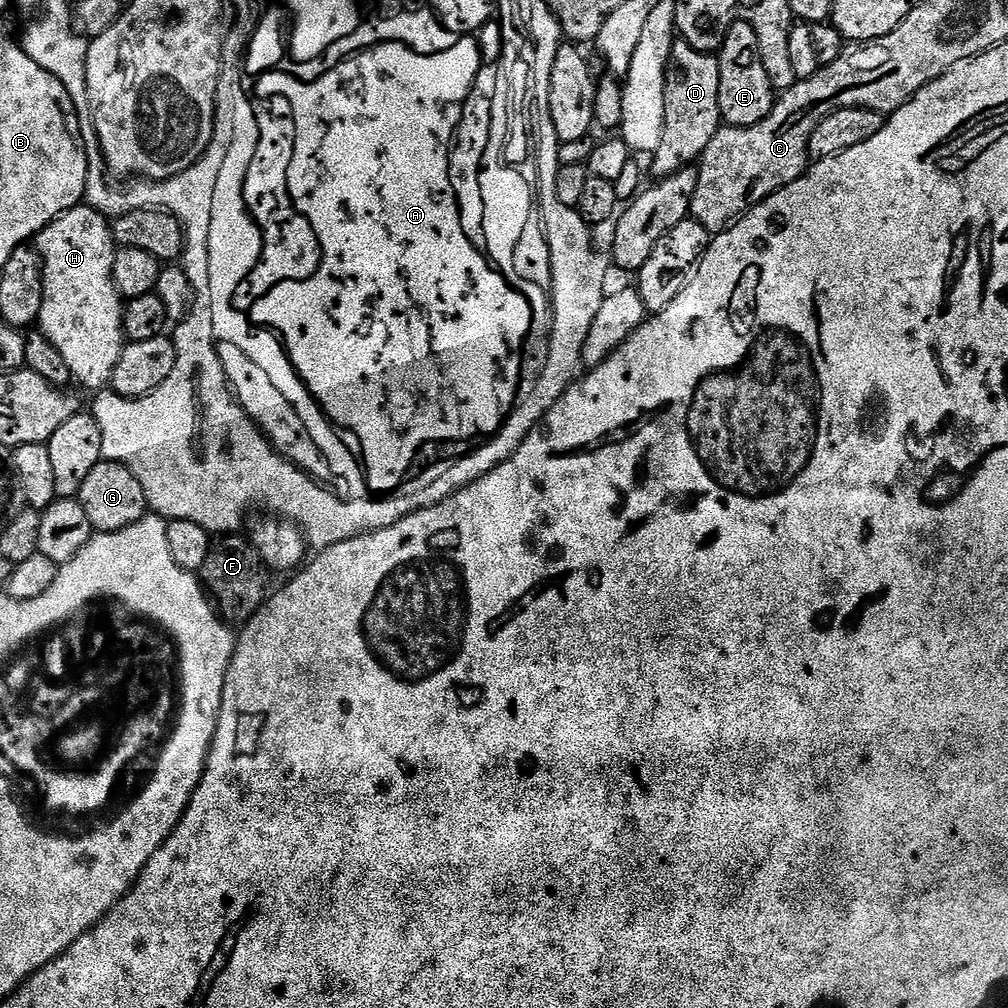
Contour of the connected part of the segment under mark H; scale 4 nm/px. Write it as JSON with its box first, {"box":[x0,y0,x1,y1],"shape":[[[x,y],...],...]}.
{"box":[34,206,126,389],"shape":[[[87,206],[71,208],[35,236],[34,247],[44,263],[39,331],[52,343],[54,350],[62,354],[77,385],[107,389],[126,343],[126,304],[114,282],[118,245],[112,237],[109,217]]]}

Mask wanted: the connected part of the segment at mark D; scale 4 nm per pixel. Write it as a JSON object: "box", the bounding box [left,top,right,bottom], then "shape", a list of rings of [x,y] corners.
{"box":[651,42,722,178],"shape":[[[680,42],[675,45],[674,55],[670,61],[670,67],[668,69],[668,84],[666,86],[666,118],[664,119],[664,129],[662,130],[662,146],[658,146],[658,150],[651,157],[652,160],[652,172],[653,177],[663,178],[670,176],[675,172],[682,170],[683,168],[695,165],[699,161],[700,157],[704,155],[704,151],[710,142],[714,138],[714,134],[722,127],[722,121],[720,118],[720,61],[715,55],[699,52],[694,50],[689,44]]]}

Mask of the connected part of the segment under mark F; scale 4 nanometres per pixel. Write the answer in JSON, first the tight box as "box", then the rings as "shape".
{"box":[198,534,274,626],"shape":[[[224,534],[213,543],[210,554],[206,554],[198,579],[216,615],[229,626],[243,626],[249,624],[256,617],[256,611],[268,601],[274,576],[251,539],[244,537],[243,540],[240,534]]]}

